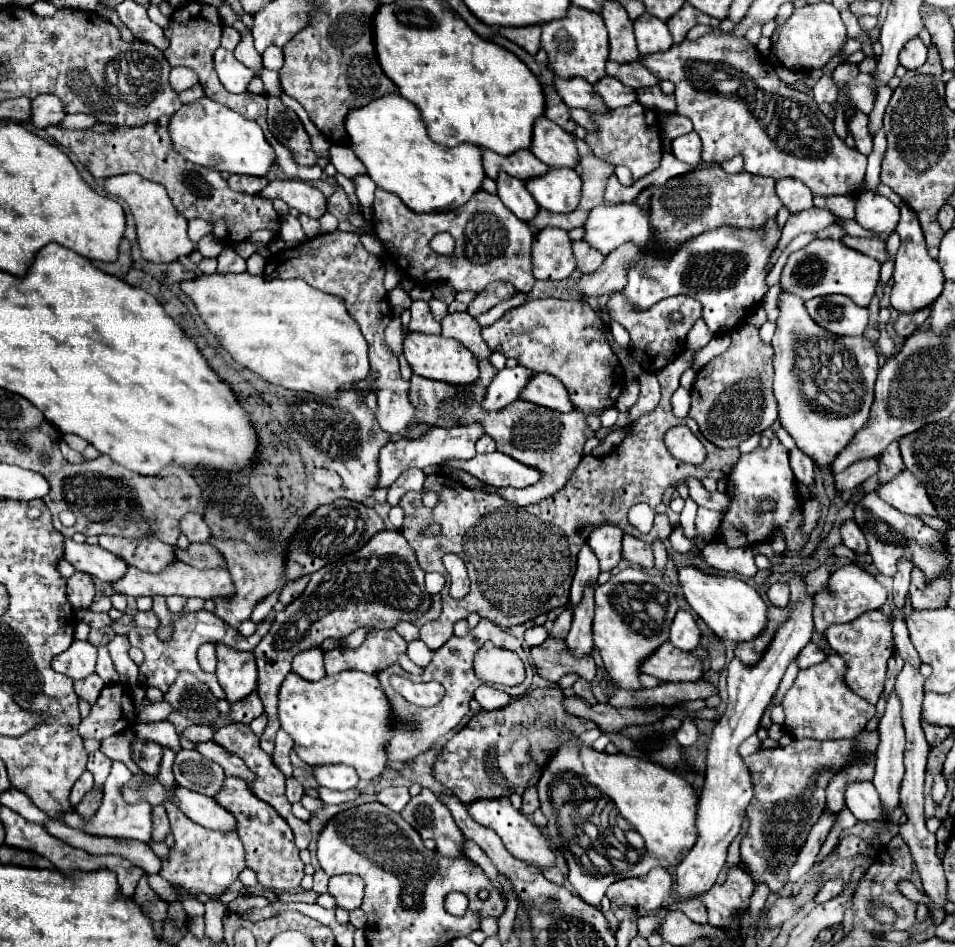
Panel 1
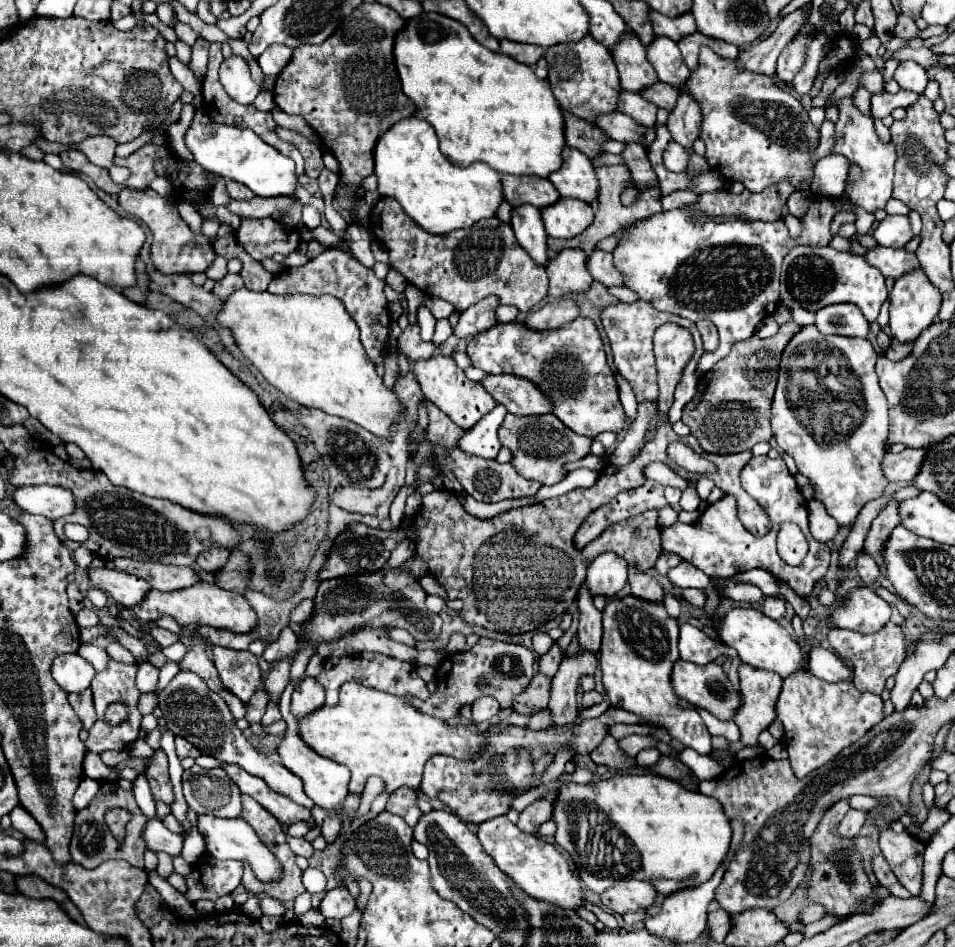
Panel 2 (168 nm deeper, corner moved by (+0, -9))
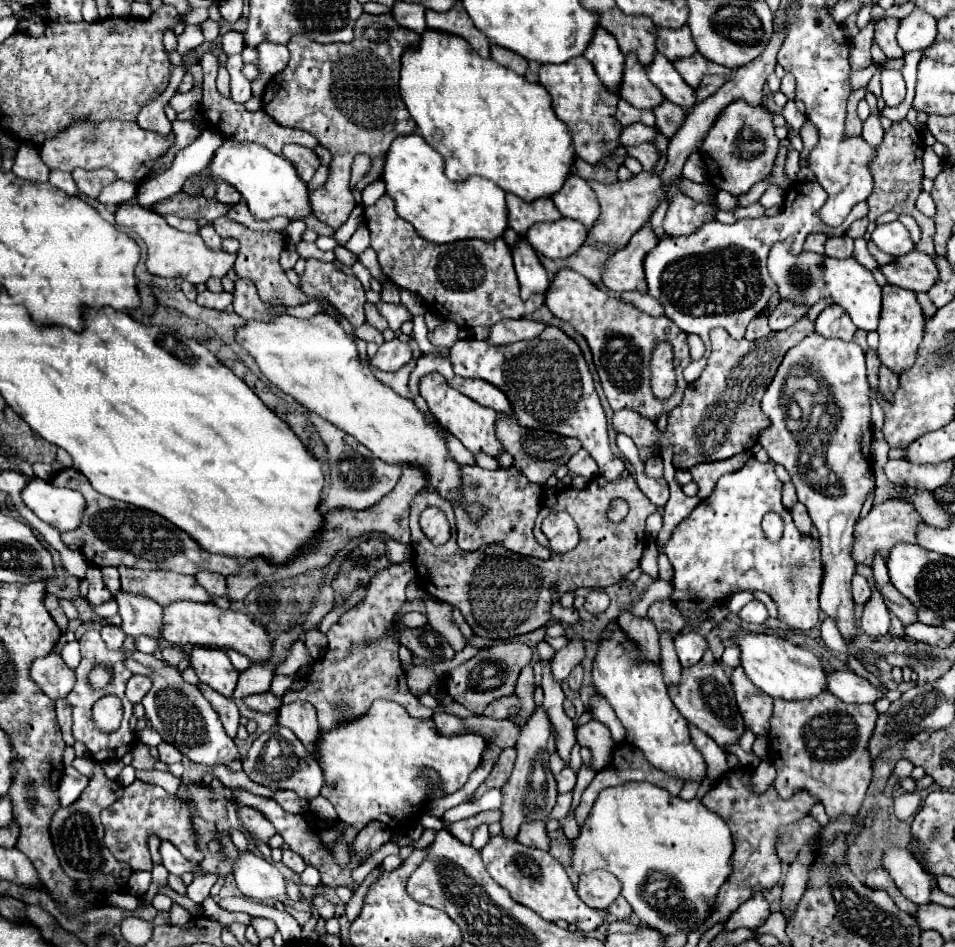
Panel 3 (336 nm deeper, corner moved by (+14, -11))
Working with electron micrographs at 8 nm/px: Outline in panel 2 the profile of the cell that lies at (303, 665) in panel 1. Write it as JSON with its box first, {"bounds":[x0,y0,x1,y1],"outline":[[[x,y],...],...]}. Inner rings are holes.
{"bounds":[292,676,324,716],"outline":[[[306,676],[292,694],[292,714],[306,716],[310,710],[316,710],[324,704],[324,688],[314,676]]]}

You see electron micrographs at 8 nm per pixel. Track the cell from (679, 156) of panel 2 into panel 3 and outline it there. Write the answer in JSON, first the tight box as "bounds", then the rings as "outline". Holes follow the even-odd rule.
{"bounds":[626,144,658,172],"outline":[[[638,144],[638,146],[628,146],[626,150],[628,150],[628,156],[636,158],[636,160],[642,164],[642,168],[644,168],[646,172],[652,172],[654,164],[658,162],[656,148],[654,148],[652,144]]]}

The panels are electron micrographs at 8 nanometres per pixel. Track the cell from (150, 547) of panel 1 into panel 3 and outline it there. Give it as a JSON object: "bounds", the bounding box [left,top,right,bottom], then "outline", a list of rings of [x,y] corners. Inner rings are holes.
{"bounds":[118,566,212,606],"outline":[[[120,566],[118,570],[124,592],[140,594],[158,602],[160,606],[168,606],[178,600],[212,602],[212,596],[196,582],[194,576],[164,570],[136,570],[124,566]]]}

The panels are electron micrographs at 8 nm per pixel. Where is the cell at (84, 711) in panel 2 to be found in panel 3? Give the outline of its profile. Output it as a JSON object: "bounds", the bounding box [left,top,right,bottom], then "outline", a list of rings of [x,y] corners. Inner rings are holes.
{"bounds":[56,698,74,746],"outline":[[[66,698],[56,700],[56,712],[58,712],[58,724],[60,724],[60,730],[62,730],[64,742],[66,742],[66,746],[72,746],[74,744],[74,736],[72,736],[72,708],[70,708]]]}

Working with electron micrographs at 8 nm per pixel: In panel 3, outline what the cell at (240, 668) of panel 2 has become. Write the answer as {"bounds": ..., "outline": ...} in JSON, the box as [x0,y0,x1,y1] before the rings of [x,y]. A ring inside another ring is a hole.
{"bounds":[190,646,238,698],"outline":[[[196,646],[190,652],[190,666],[194,668],[198,680],[212,690],[220,692],[226,698],[232,698],[232,692],[238,682],[238,670],[232,666],[224,650]]]}

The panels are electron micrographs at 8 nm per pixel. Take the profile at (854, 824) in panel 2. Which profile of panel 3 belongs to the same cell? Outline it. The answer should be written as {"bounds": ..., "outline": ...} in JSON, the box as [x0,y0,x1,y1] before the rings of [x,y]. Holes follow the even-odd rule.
{"bounds":[770,692,878,818],"outline":[[[822,692],[820,696],[806,702],[786,702],[774,700],[772,728],[770,728],[770,760],[776,768],[774,788],[782,800],[788,800],[800,790],[806,790],[814,800],[822,802],[826,814],[830,818],[838,816],[856,816],[860,804],[864,800],[866,788],[872,776],[872,758],[868,754],[868,742],[876,726],[878,712],[874,704],[846,704],[830,692]]]}

